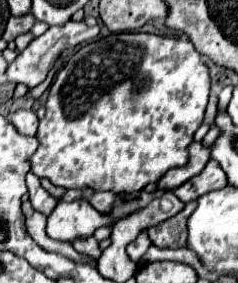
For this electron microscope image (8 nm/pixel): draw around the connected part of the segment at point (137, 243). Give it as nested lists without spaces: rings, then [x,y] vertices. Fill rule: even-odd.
[[[144,232],[144,234],[140,234],[134,242],[130,242],[128,244],[128,256],[134,260],[134,262],[138,262],[140,258],[142,258],[142,254],[148,250],[148,246],[150,246],[152,242],[148,242],[148,232]]]

